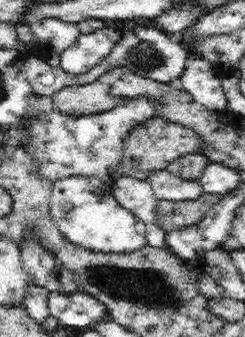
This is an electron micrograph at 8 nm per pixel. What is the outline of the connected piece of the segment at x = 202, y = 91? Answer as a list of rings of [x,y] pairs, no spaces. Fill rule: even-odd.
[[[190,56],[184,74],[176,80],[177,86],[189,92],[192,100],[214,113],[228,111],[228,101],[221,85],[221,74],[206,59]]]

